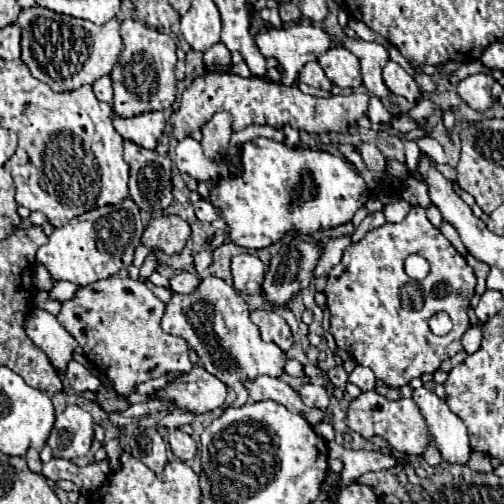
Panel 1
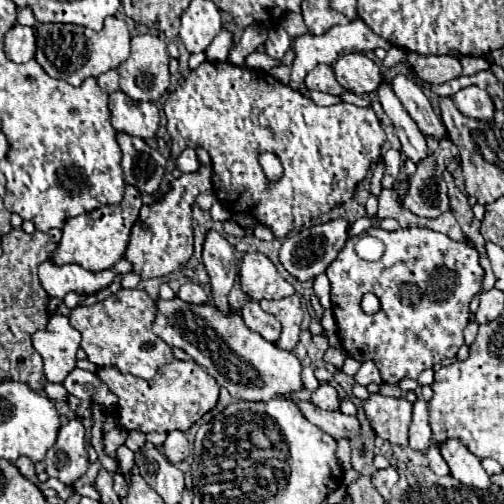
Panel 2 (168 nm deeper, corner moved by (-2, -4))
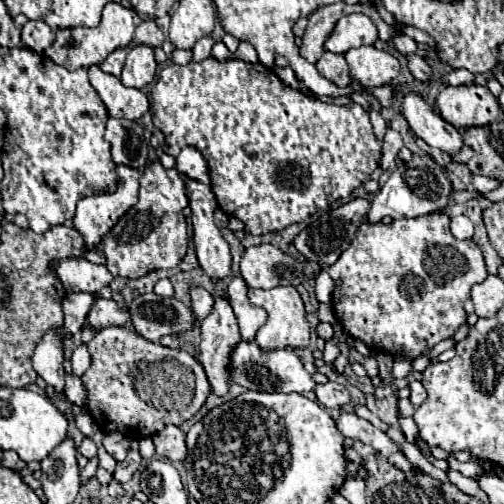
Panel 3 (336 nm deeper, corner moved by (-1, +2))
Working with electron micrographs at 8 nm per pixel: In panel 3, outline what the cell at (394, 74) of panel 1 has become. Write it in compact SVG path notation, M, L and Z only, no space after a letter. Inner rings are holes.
M408 92L402 98L402 114L410 130L422 138L428 146L440 148L442 152L454 154L462 148L460 132L450 126L440 114L434 114L434 108L416 92Z

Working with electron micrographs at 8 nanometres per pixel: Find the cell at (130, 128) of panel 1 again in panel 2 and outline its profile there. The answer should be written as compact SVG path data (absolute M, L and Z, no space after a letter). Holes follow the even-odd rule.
M121 90L109 94L111 124L117 132L149 140L157 134L159 112L153 102L131 102Z

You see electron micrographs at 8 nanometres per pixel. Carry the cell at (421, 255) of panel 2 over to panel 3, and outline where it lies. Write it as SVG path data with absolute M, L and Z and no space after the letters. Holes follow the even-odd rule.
M426 214L412 220L394 220L388 226L382 222L370 224L366 220L360 224L354 242L350 242L340 258L328 268L328 274L336 282L332 292L332 308L336 320L348 336L362 340L370 352L400 352L410 362L430 352L438 342L454 338L454 332L466 324L468 318L464 302L470 298L470 288L478 282L484 282L488 272L476 242L456 240L450 234L448 224L450 218L446 214Z

